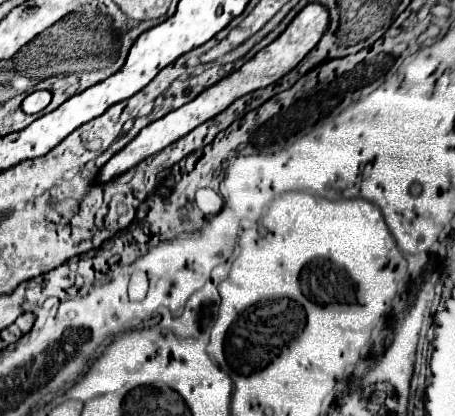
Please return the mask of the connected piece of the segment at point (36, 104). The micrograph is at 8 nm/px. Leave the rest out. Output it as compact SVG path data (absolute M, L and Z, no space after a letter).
M33 91L33 93L29 93L29 95L23 99L21 109L23 109L25 113L33 115L33 113L43 111L43 109L49 105L49 101L51 101L51 93L49 93L49 91Z

